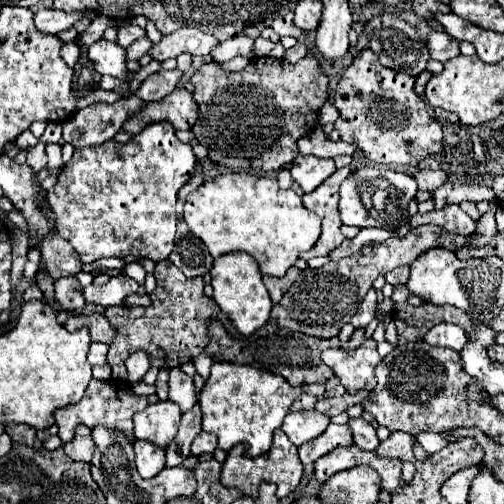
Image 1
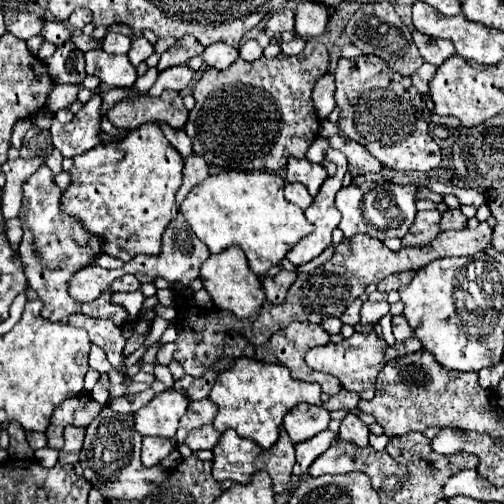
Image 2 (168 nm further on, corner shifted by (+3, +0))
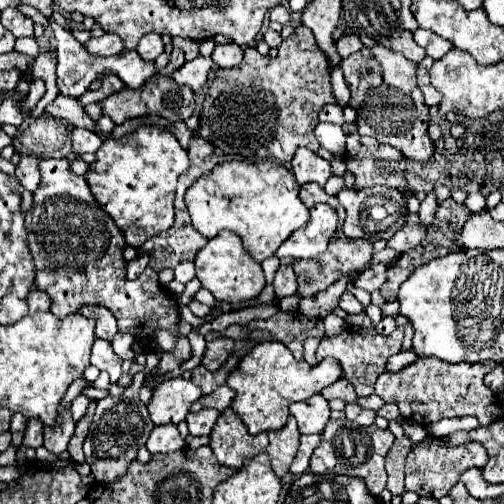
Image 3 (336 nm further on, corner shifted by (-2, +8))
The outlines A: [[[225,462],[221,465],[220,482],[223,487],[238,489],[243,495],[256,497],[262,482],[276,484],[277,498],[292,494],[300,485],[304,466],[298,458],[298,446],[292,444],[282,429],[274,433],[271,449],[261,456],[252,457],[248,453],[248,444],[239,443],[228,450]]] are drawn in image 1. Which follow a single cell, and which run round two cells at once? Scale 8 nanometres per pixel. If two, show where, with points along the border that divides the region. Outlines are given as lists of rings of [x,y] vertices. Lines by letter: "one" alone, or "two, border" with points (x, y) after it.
A: one

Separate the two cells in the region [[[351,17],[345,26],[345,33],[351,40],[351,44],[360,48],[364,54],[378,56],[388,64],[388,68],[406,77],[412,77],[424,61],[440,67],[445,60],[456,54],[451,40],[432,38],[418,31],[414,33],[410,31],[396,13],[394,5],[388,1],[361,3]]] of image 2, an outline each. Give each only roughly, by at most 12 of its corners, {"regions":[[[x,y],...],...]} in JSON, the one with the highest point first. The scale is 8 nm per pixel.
{"regions":[[[388,1],[361,3],[351,44],[406,77],[425,60]],[[418,31],[412,38],[422,58],[440,67],[456,54],[451,40]]]}

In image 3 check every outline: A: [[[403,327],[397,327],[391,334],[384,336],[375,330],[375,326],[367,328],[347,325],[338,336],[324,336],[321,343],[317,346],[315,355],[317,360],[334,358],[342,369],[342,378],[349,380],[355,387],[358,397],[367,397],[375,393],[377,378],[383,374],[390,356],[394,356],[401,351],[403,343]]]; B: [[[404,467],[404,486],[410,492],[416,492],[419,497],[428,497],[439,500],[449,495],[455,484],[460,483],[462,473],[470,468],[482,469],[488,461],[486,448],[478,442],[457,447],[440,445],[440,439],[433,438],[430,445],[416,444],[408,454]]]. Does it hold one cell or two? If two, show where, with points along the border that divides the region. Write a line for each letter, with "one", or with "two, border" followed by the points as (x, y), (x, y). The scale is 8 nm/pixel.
A: one
B: one

